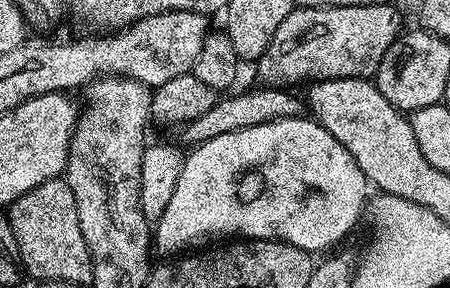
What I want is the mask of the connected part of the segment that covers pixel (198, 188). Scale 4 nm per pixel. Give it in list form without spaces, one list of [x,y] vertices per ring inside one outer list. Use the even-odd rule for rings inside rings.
[[[310,116],[282,118],[281,120],[273,120],[269,124],[257,124],[253,128],[241,128],[237,132],[225,132],[221,136],[213,136],[213,140],[198,143],[192,150],[195,151],[192,154],[188,153],[183,159],[181,176],[177,176],[177,188],[173,188],[173,196],[170,197],[169,204],[165,204],[165,212],[161,212],[159,219],[153,223],[153,250],[156,255],[159,253],[167,254],[163,256],[179,256],[184,252],[191,252],[196,248],[203,248],[214,243],[211,242],[214,238],[284,242],[293,248],[301,248],[308,252],[327,249],[330,251],[335,248],[330,248],[330,246],[337,245],[358,224],[362,214],[364,217],[365,203],[369,198],[369,193],[367,194],[369,183],[366,176],[361,172],[361,168],[357,168],[353,156],[349,156],[349,152],[345,152],[345,148],[341,144],[337,144],[337,140],[333,140],[333,136],[329,136],[327,129],[320,126]]]

